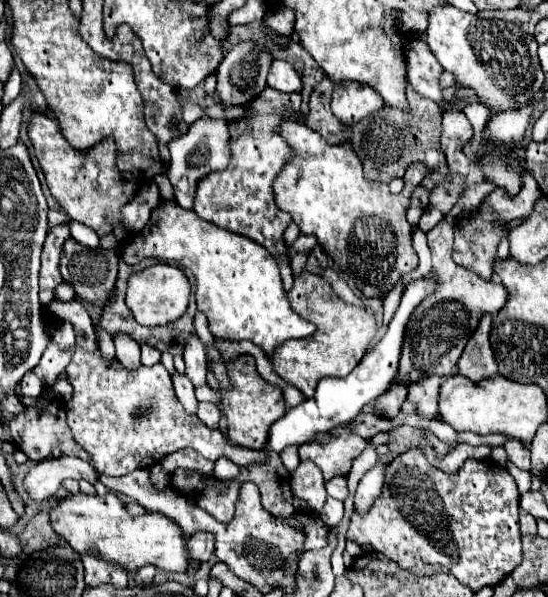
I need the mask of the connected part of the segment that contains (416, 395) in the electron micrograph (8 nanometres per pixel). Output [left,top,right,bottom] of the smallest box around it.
[407,375,441,419]

